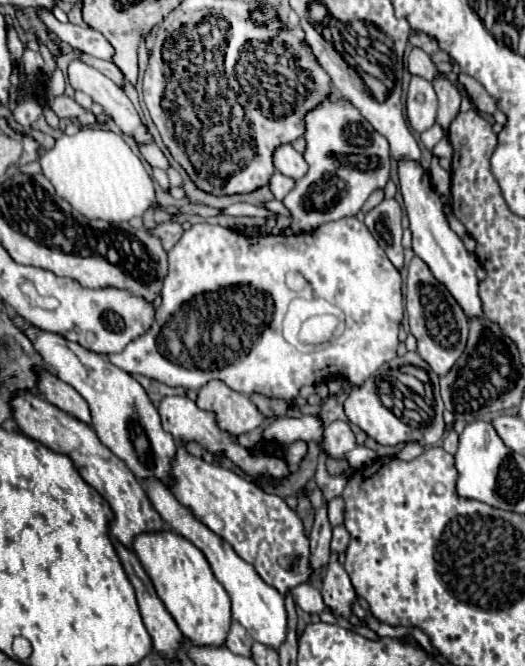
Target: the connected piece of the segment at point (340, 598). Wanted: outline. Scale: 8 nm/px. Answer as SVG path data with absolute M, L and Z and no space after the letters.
M333 551L329 557L329 565L327 565L327 573L323 575L321 581L321 593L323 593L323 601L325 605L341 615L341 617L351 617L351 603L355 601L355 589L351 585L351 579L347 575L347 571L343 569L343 565L339 563L337 553Z

